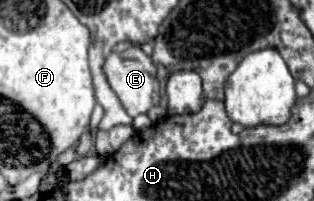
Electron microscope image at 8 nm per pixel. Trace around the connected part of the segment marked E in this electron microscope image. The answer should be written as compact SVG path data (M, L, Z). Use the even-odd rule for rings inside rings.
M130 46L126 52L118 54L112 52L106 62L104 62L104 74L108 78L110 88L114 90L114 94L118 96L118 100L122 102L124 110L134 118L138 114L148 112L154 104L158 104L160 100L160 84L156 80L156 66L152 64L150 56L146 56L140 46Z

